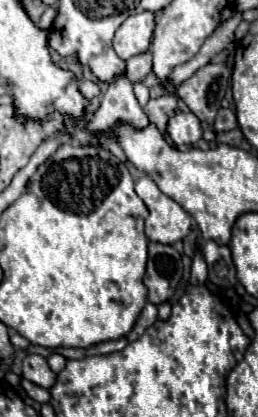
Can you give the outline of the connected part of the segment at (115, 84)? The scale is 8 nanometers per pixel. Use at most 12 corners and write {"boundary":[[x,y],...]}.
{"boundary":[[124,74],[108,84],[88,128],[102,132],[120,120],[144,128],[148,116]]}

